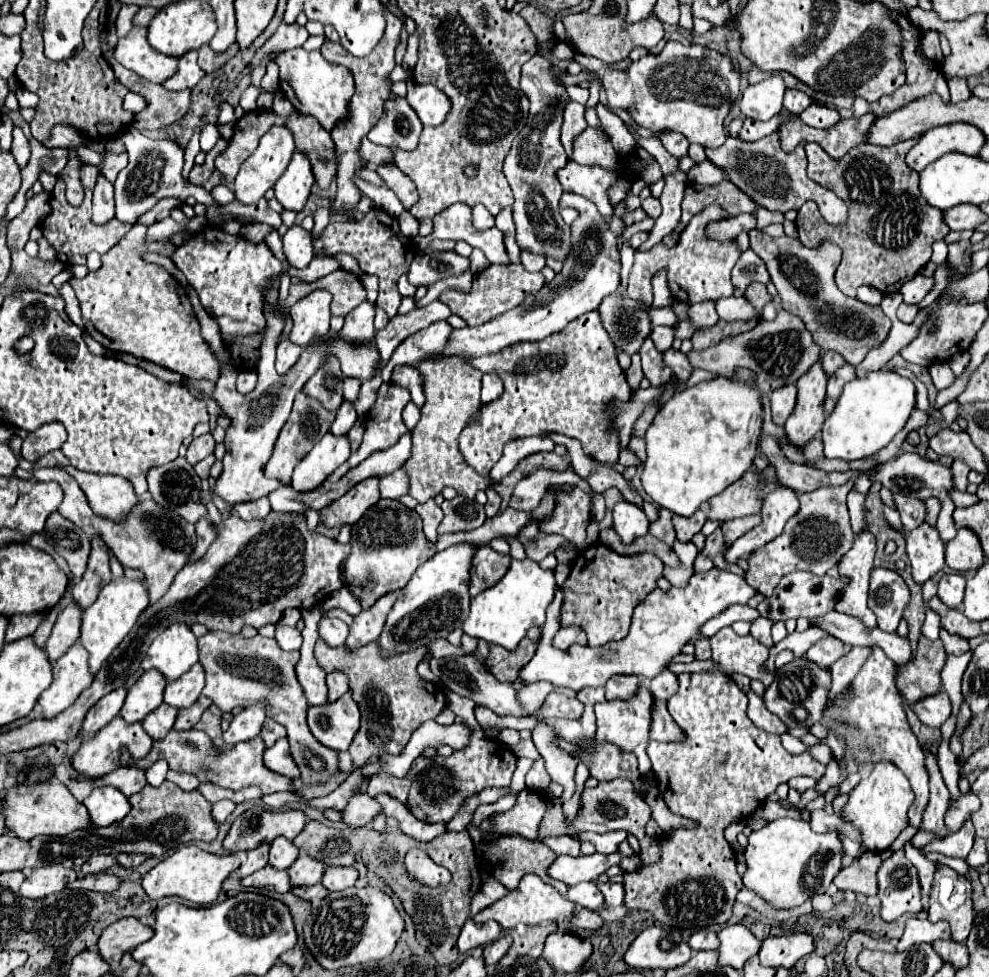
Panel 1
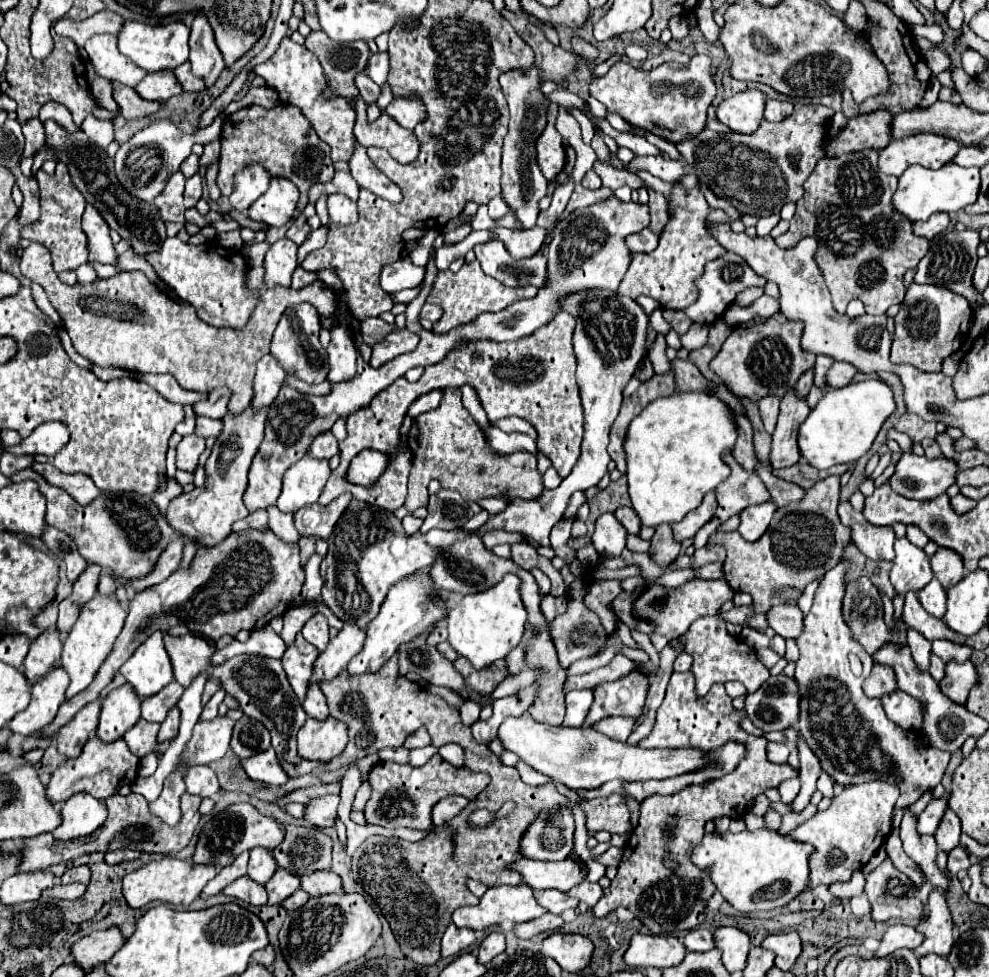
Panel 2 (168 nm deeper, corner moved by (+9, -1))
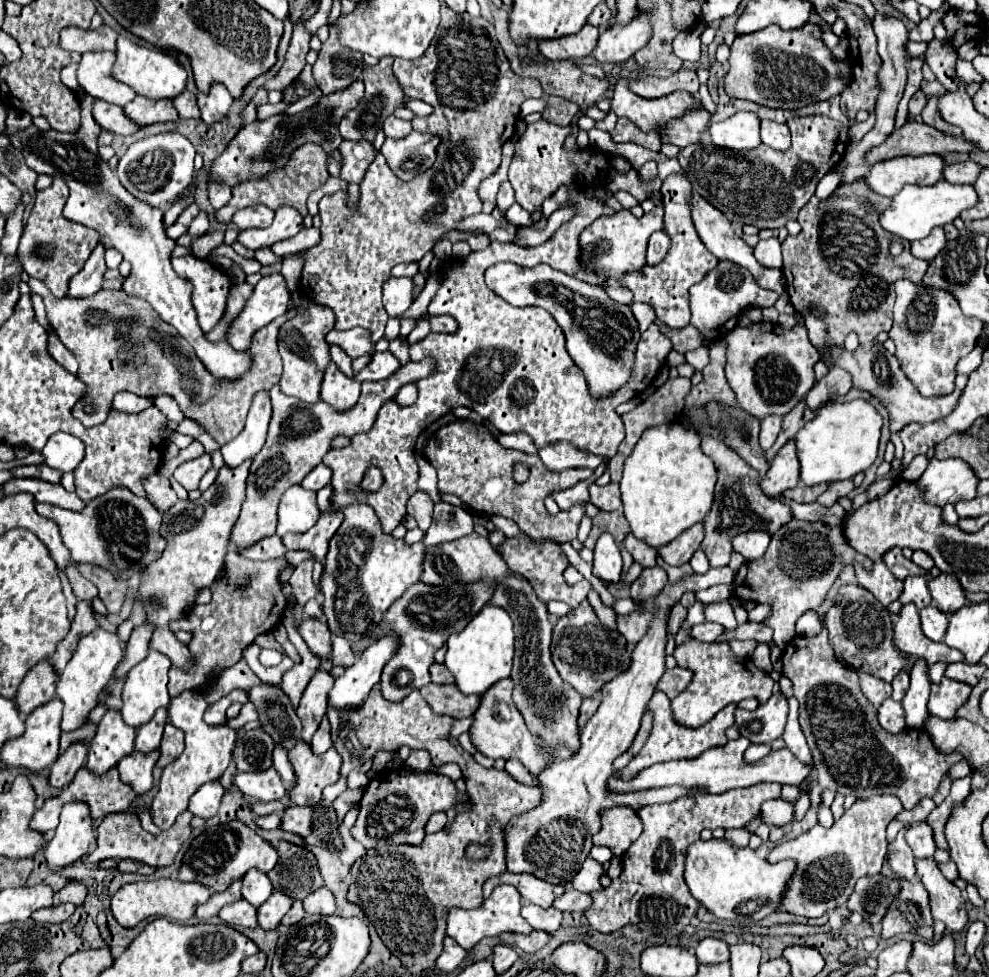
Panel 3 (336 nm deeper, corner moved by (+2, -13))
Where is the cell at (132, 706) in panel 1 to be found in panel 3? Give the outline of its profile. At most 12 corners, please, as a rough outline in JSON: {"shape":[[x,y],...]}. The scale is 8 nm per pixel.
{"shape":[[107,710],[91,740],[85,766],[107,772],[133,752],[137,728]]}

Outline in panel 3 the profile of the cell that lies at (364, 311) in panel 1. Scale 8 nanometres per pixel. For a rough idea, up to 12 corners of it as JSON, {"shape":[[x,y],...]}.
{"shape":[[327,366],[321,400],[335,410],[357,404],[361,384]]}

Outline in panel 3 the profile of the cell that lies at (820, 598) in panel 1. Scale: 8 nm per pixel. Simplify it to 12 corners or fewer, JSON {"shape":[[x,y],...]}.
{"shape":[[703,622],[691,630],[691,636],[703,642],[715,642],[725,628]]}

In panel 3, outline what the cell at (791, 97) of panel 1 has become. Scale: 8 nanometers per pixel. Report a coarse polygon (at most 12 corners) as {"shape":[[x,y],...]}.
{"shape":[[763,120],[761,140],[775,150],[787,150],[787,124]]}

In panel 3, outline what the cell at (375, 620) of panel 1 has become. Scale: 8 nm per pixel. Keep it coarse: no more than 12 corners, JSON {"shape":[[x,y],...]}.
{"shape":[[321,668],[297,708],[301,738],[311,742],[327,712],[335,676]]}

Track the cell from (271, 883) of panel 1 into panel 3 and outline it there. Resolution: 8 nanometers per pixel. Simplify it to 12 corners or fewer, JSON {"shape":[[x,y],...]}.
{"shape":[[247,900],[227,904],[219,918],[227,924],[257,926],[257,908]]}

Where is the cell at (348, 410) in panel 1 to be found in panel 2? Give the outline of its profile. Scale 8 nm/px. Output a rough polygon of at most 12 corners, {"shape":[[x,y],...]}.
{"shape":[[332,432],[320,434],[310,456],[330,460],[338,454],[338,440]]}

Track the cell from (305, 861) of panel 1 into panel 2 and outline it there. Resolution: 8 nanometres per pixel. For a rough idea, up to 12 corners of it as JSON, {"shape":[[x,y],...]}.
{"shape":[[282,868],[264,884],[266,904],[282,904],[300,880]]}

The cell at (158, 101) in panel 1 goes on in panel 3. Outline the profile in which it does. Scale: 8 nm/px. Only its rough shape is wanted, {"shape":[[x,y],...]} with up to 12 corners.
{"shape":[[97,100],[93,116],[103,130],[129,136],[139,130],[123,106]]}

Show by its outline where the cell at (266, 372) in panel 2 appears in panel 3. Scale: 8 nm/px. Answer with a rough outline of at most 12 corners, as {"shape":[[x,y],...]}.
{"shape":[[257,392],[243,432],[221,446],[225,464],[239,466],[265,444],[269,392]]}

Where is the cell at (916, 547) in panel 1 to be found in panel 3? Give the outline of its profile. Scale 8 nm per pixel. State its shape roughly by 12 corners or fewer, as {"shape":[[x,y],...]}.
{"shape":[[907,576],[899,596],[903,604],[915,602],[921,610],[931,604],[923,576]]}

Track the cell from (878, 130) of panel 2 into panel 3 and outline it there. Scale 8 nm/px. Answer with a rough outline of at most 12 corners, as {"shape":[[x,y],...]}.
{"shape":[[909,120],[879,148],[869,166],[895,156],[971,152],[963,136],[947,136]]}

